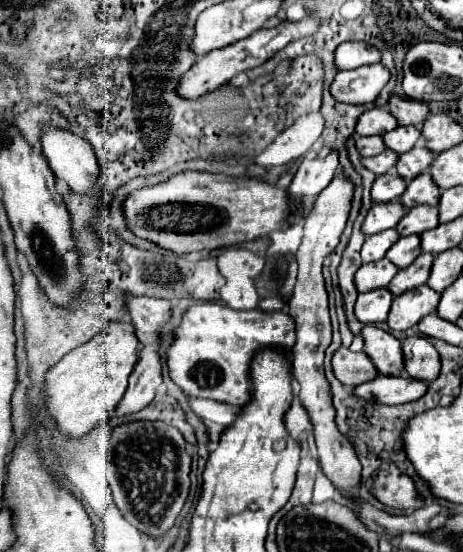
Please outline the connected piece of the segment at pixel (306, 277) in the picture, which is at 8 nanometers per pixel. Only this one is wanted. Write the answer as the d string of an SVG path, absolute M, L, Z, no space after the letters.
M339 172L331 180L331 184L327 188L323 188L321 194L317 196L313 210L305 218L305 236L303 236L303 242L301 242L297 254L295 254L297 264L299 264L299 274L297 274L293 296L289 300L289 314L297 326L297 344L295 344L295 352L293 352L293 374L301 384L299 398L311 416L321 470L335 484L339 496L345 500L359 498L359 494L355 490L359 488L361 462L359 462L351 442L335 426L335 408L331 404L331 390L329 390L329 384L323 374L323 354L325 354L327 346L331 344L331 322L329 322L327 292L325 292L321 266L323 266L325 256L329 256L341 240L341 234L343 234L347 218L349 218L353 192L355 192L355 184L343 172Z

